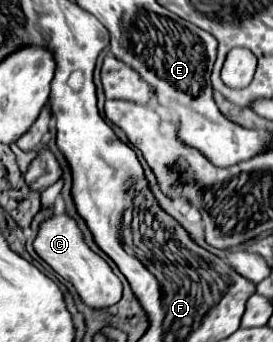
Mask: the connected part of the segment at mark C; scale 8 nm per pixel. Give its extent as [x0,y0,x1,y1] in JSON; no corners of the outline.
[33,213,121,309]

